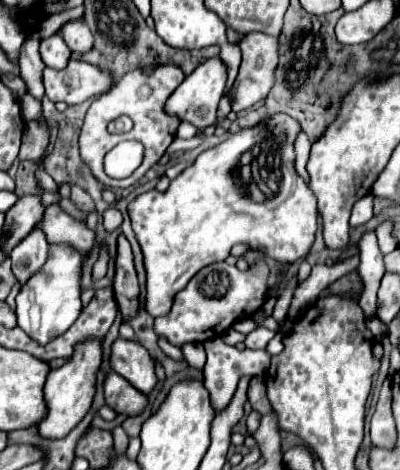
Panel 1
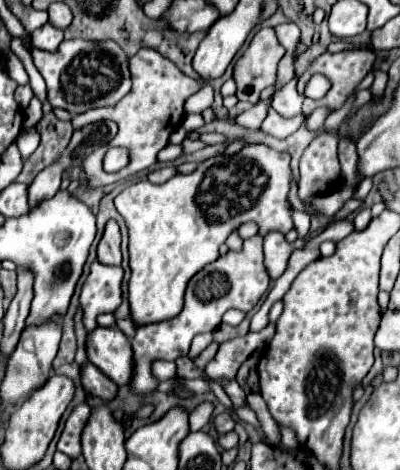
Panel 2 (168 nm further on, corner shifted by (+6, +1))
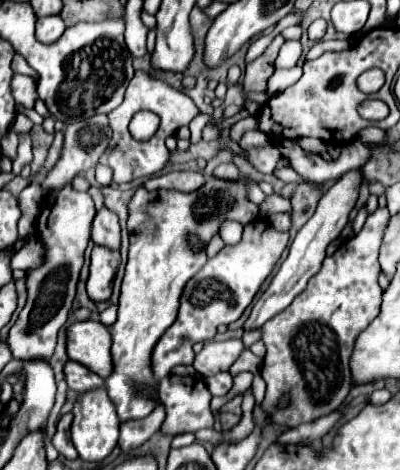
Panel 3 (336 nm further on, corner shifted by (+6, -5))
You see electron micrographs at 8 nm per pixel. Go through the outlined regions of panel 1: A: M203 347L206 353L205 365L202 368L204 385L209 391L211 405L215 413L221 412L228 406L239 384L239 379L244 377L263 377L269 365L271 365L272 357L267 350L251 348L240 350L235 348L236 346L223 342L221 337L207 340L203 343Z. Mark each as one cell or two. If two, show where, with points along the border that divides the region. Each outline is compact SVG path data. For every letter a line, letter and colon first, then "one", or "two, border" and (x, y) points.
A: one

